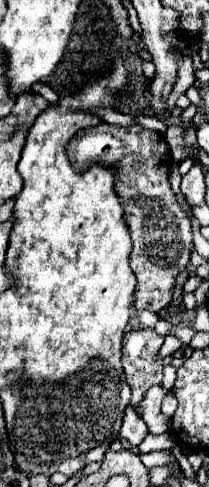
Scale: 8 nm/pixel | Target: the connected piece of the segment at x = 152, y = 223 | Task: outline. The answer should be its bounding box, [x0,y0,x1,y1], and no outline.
[68,125,192,313]

